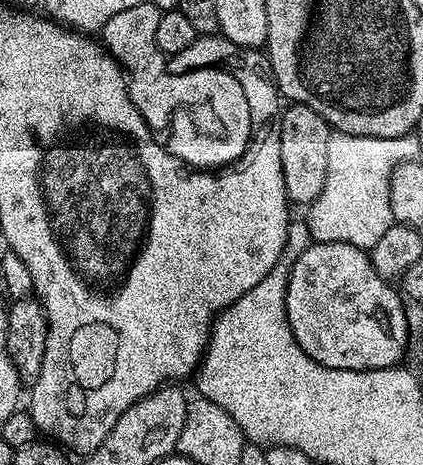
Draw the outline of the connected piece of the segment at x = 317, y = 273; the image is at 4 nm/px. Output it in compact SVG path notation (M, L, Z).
M314 242L309 245L308 249L298 250L285 291L287 322L301 351L317 364L330 369L352 369L363 373L367 369L396 368L407 349L407 313L403 310L404 298L400 290L378 274L366 248L348 242Z

